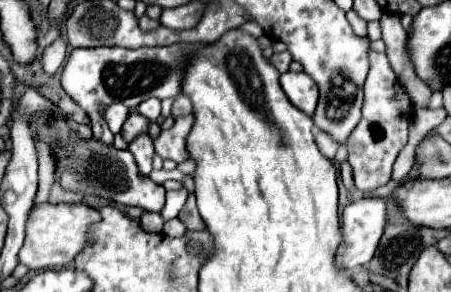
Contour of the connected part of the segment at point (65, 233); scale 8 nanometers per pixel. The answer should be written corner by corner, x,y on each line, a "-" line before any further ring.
41,203
35,205
29,213
25,225
25,243
19,251
19,263
27,265
29,269
43,269
43,267
65,267
69,265
75,255
83,249
85,233
91,223
99,219
99,213
83,203
67,205
67,203

